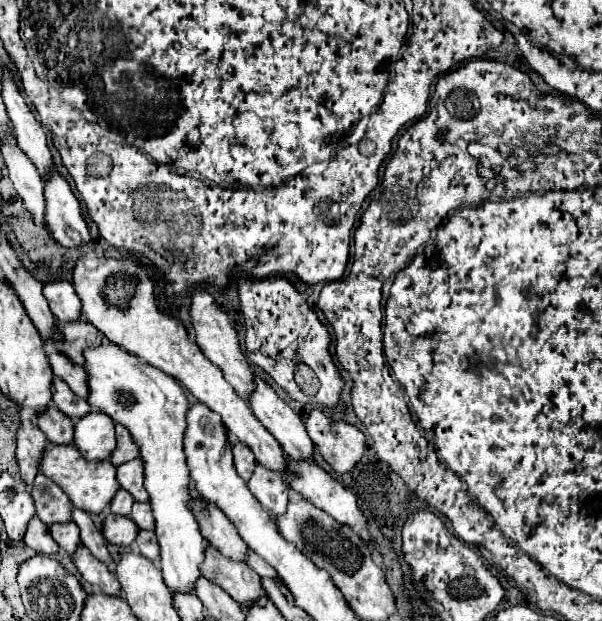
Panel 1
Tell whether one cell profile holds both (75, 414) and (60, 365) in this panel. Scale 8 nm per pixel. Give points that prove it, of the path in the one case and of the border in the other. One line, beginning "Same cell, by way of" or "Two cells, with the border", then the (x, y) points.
Two cells, with the border (55, 377), (62, 378), (62, 380), (64, 380), (64, 382), (68, 384), (69, 389), (72, 390), (72, 392), (76, 394), (76, 396), (87, 399)

